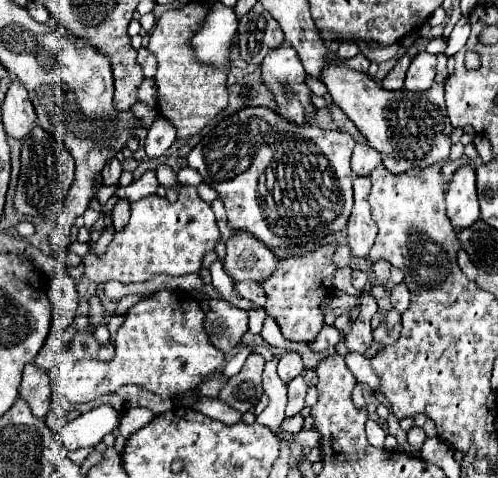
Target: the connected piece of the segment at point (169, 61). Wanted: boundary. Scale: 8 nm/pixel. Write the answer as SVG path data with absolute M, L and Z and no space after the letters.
M192 1L182 9L166 11L156 21L150 35L148 49L158 57L158 71L154 75L158 99L156 109L160 117L168 119L176 127L178 139L200 133L210 123L210 119L214 119L228 107L228 71L212 71L212 67L204 67L204 63L196 63L192 47L188 47L188 35L192 35L192 31L200 27L204 11L208 11L208 5L204 1Z

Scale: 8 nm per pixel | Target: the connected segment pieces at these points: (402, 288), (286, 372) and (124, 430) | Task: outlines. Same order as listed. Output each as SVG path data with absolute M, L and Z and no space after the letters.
M398 283L392 291L390 291L390 299L392 299L392 307L398 309L400 313L404 313L410 305L410 291L406 287L406 283Z
M284 353L278 359L278 377L288 383L290 379L298 377L304 373L304 365L302 365L302 357L298 353Z
M134 407L128 409L120 421L120 435L128 439L132 433L136 433L137 430L150 423L154 417L155 415L148 408Z

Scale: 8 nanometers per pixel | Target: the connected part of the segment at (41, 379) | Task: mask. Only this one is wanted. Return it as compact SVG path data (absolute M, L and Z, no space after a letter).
M28 363L24 367L22 385L20 385L20 399L24 399L34 417L46 419L52 403L52 387L48 383L48 373Z

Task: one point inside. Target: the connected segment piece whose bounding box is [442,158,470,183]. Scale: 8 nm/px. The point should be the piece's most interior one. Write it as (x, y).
(448, 169)

